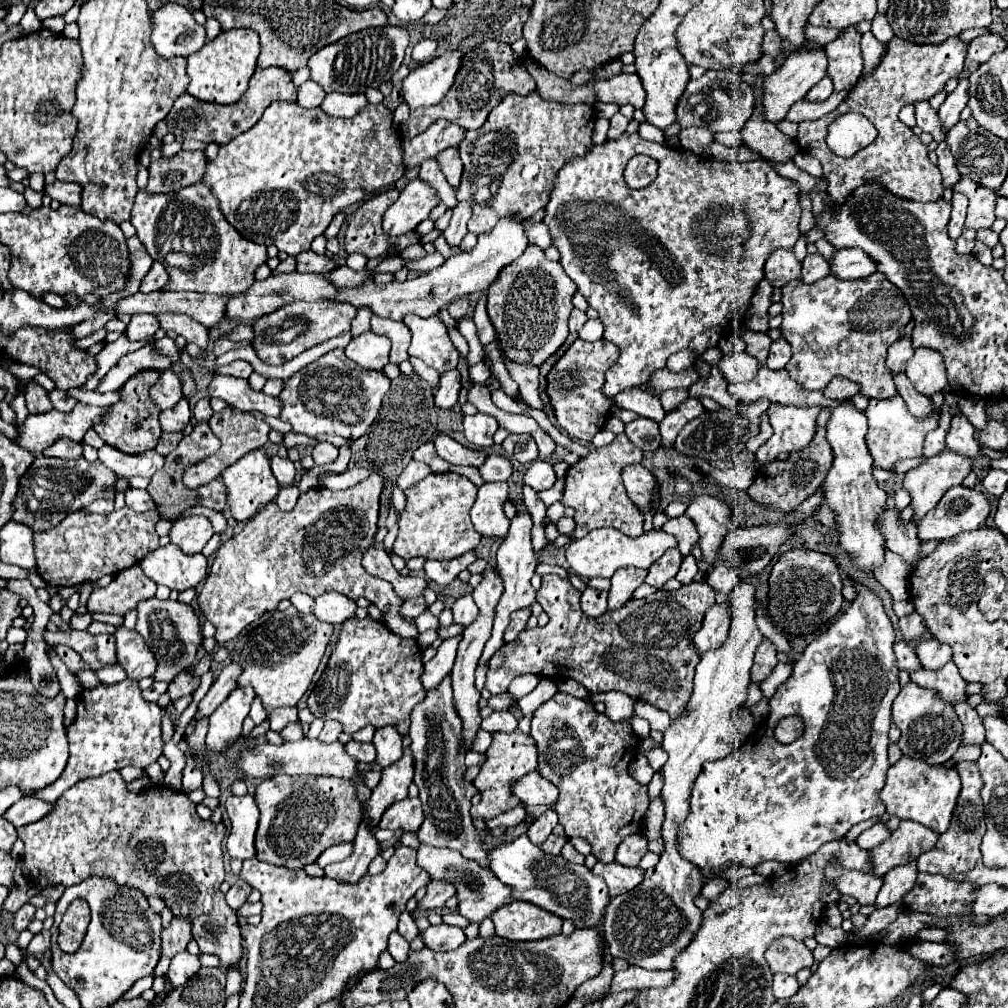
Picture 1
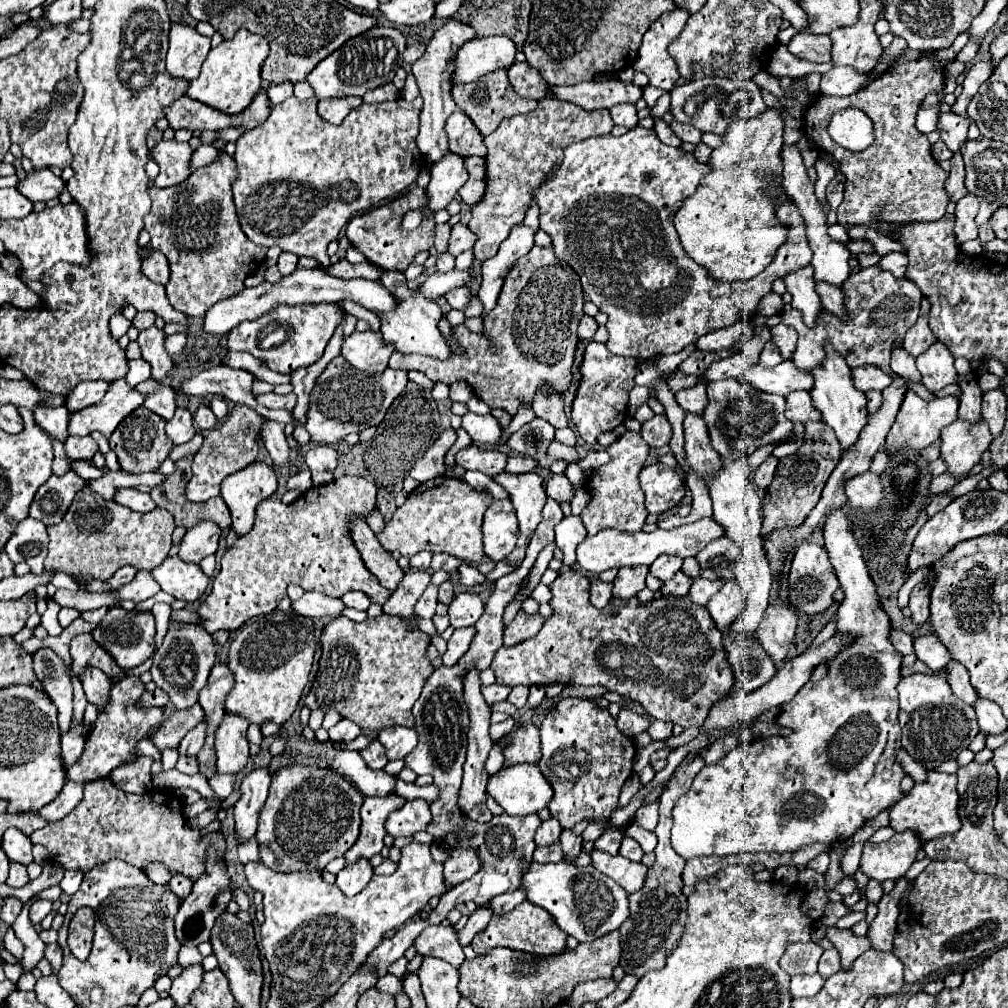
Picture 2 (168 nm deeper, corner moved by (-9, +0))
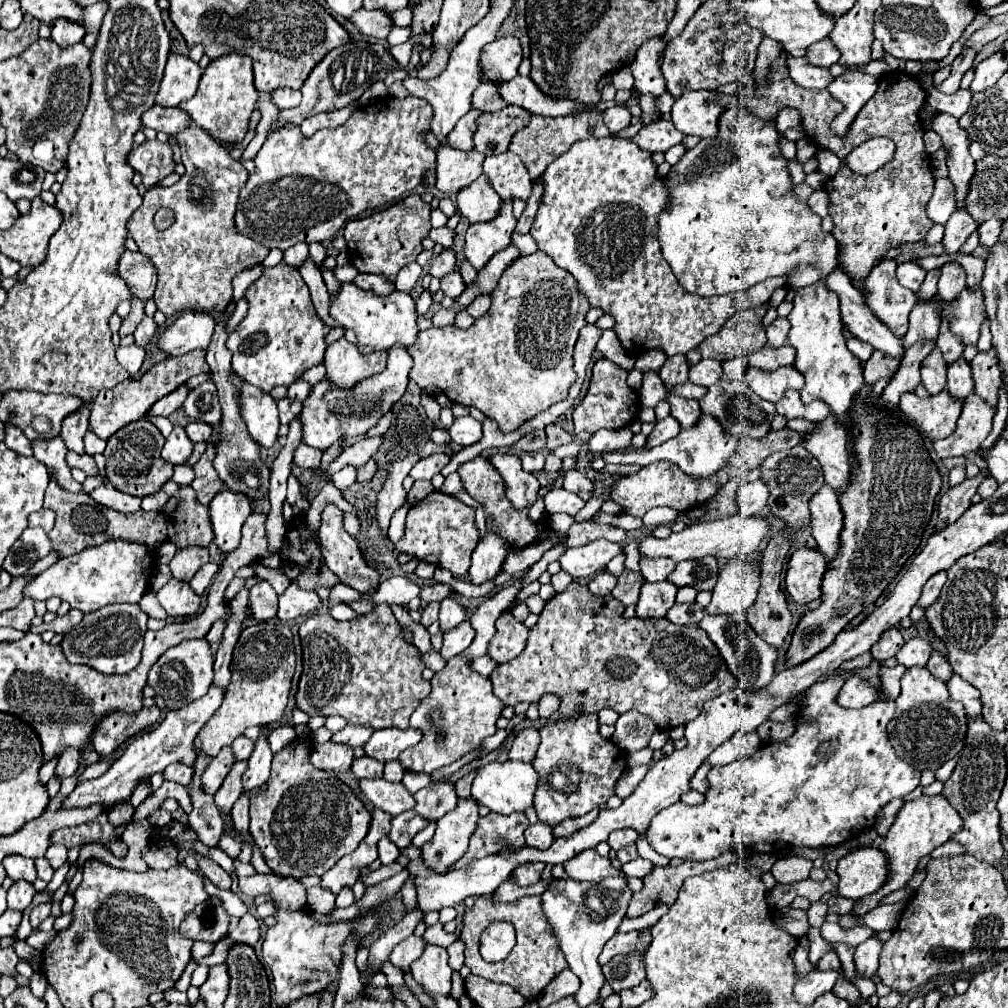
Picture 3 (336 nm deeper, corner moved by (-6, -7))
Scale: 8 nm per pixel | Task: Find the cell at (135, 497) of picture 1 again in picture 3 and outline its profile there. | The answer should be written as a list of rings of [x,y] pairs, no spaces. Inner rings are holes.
[[[105,482],[103,486],[95,488],[91,492],[91,498],[107,508],[113,508],[117,512],[139,512],[141,510],[141,500],[137,496],[127,496],[125,492],[115,490],[109,482]]]

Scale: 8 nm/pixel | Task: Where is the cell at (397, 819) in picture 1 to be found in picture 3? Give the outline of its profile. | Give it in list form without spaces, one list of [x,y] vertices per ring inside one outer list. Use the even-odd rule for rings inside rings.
[[[407,810],[399,816],[395,816],[391,820],[391,832],[389,832],[389,840],[399,846],[399,848],[405,848],[411,844],[413,836],[423,830],[429,822],[425,818],[421,818],[419,814],[415,814],[413,810]]]

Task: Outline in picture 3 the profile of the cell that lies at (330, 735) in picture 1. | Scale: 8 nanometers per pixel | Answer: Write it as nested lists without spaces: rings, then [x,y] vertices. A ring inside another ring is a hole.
[[[347,724],[343,730],[333,734],[331,742],[341,742],[341,744],[347,744],[347,746],[363,746],[369,740],[371,734],[373,734],[373,728]]]

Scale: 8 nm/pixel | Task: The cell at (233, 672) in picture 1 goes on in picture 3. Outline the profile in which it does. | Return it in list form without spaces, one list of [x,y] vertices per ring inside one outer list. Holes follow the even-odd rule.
[[[175,762],[171,766],[165,768],[165,780],[173,780],[183,784],[185,788],[191,784],[191,776],[193,776],[193,768],[183,764],[183,762]]]

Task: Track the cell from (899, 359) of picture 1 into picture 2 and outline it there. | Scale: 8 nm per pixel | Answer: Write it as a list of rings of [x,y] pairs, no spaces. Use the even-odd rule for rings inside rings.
[[[920,315],[918,321],[906,331],[902,345],[906,347],[908,353],[912,353],[914,357],[918,357],[918,355],[922,355],[934,341],[936,341],[936,337],[934,337],[934,333],[932,333],[930,327],[928,327],[928,315]]]

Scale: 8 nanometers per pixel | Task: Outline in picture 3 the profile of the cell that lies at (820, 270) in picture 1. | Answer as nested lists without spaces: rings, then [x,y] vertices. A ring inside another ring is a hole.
[[[843,326],[843,338],[847,340],[847,348],[849,348],[861,362],[865,362],[865,360],[873,354],[873,348],[871,348],[867,342],[861,342],[859,338],[851,336],[851,334],[845,330],[845,326]]]

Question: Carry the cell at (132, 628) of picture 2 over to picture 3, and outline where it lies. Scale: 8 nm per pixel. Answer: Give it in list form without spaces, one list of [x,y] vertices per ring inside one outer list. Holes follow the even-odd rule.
[[[111,604],[97,612],[85,614],[83,622],[65,634],[61,648],[71,664],[87,664],[101,674],[127,674],[137,668],[143,650],[149,616],[139,604]]]

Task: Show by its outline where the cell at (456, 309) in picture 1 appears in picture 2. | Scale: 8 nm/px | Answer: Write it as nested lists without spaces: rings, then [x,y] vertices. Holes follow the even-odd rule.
[[[458,287],[458,289],[454,289],[454,291],[448,291],[444,297],[446,297],[446,301],[450,303],[452,309],[464,309],[466,303],[470,301],[472,293],[470,293],[468,287]]]

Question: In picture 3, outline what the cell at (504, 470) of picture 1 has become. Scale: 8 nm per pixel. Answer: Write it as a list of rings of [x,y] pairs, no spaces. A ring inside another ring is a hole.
[[[543,452],[523,456],[523,470],[525,472],[539,472],[539,470],[543,470],[543,464],[545,464],[545,454]]]

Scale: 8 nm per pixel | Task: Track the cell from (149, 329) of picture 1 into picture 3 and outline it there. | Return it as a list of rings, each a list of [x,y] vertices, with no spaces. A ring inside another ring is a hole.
[[[143,300],[131,302],[131,312],[129,312],[129,316],[123,320],[121,330],[119,330],[119,336],[121,336],[121,338],[133,334],[135,328],[141,324],[141,320],[143,320],[143,316],[145,316],[145,308],[143,308],[143,306],[145,306]]]

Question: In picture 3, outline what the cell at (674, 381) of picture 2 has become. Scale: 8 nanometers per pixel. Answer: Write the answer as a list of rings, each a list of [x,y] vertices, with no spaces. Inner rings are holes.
[[[683,354],[671,356],[665,360],[659,378],[667,384],[667,386],[679,386],[685,384],[689,380],[689,362]]]

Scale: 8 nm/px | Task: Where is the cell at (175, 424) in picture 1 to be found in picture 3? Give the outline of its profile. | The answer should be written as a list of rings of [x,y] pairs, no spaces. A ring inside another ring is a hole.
[[[175,426],[173,432],[165,440],[161,456],[167,462],[171,462],[171,464],[177,466],[177,464],[187,462],[187,458],[191,456],[191,450],[193,450],[193,442],[185,436],[185,430],[181,426]]]

